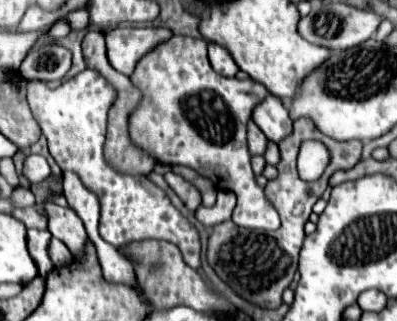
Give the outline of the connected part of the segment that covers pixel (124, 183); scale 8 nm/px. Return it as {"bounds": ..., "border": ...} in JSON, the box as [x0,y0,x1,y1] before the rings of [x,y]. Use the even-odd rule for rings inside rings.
{"bounds":[27,70,201,268],"border":[[[83,70],[59,88],[51,90],[41,80],[27,80],[27,102],[43,136],[47,136],[49,152],[61,170],[77,172],[83,184],[101,200],[99,234],[105,242],[121,248],[143,238],[167,240],[179,246],[183,260],[191,268],[201,268],[201,238],[197,228],[171,204],[167,194],[147,176],[127,176],[117,172],[105,160],[103,146],[107,134],[107,114],[117,100],[115,86],[97,70]]]}

